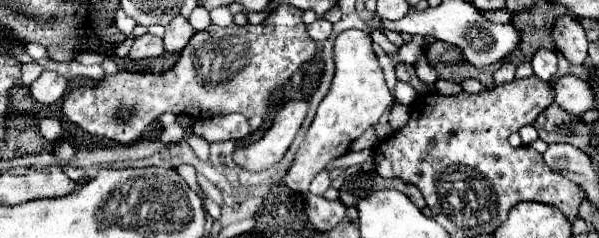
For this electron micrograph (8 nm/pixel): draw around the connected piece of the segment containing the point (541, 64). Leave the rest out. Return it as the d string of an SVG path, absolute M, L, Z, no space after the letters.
M539 50L533 56L533 70L541 80L551 82L557 72L557 54L553 50Z

